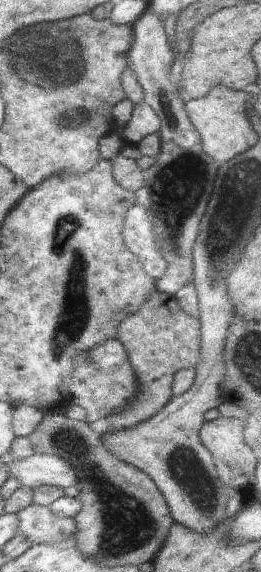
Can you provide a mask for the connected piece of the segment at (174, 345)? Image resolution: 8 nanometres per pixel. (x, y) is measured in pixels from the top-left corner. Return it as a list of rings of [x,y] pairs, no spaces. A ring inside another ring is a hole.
[[[154,292],[144,306],[128,316],[120,324],[120,342],[128,352],[128,360],[136,370],[139,390],[135,393],[132,402],[124,408],[112,413],[106,420],[110,423],[108,433],[135,427],[154,416],[172,398],[173,376],[180,369],[195,369],[201,357],[200,324],[184,314],[176,302],[174,308],[170,306],[174,298],[170,294]]]

